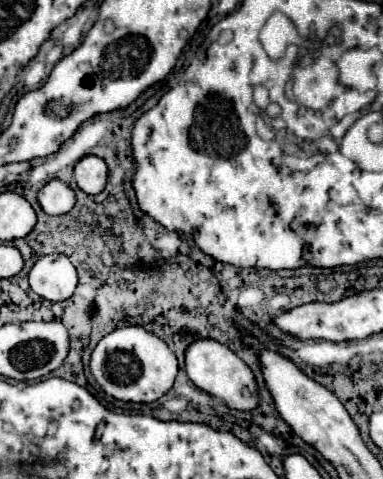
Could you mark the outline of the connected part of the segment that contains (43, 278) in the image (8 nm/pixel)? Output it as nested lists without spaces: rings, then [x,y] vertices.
[[[48,254],[42,256],[30,270],[30,286],[32,290],[52,302],[66,300],[74,294],[78,284],[76,268],[64,254]]]

